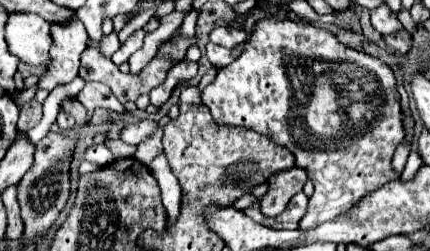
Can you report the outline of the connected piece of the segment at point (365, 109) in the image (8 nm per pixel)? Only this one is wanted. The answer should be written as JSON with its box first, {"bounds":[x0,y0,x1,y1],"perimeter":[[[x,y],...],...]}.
{"bounds":[201,17,405,229],"perimeter":[[[273,17],[261,19],[257,23],[253,35],[247,41],[247,47],[239,55],[239,59],[235,59],[227,67],[219,69],[217,75],[215,75],[215,81],[209,87],[205,87],[205,91],[201,93],[201,97],[203,97],[203,103],[211,109],[211,115],[215,119],[215,123],[229,125],[229,127],[247,127],[247,129],[253,129],[253,131],[265,135],[265,137],[271,137],[275,143],[287,147],[295,155],[295,163],[309,173],[309,179],[315,185],[315,193],[309,199],[309,207],[307,207],[305,217],[301,219],[301,229],[311,229],[311,227],[315,227],[319,223],[325,223],[325,221],[335,219],[343,211],[351,209],[363,195],[367,195],[367,193],[379,189],[381,185],[385,185],[385,183],[389,183],[389,181],[393,181],[393,179],[399,177],[393,171],[393,167],[391,167],[391,157],[395,153],[395,147],[405,137],[403,125],[401,125],[401,107],[399,107],[401,97],[399,97],[399,91],[397,91],[397,79],[395,79],[391,67],[387,67],[381,59],[375,59],[375,57],[371,57],[371,55],[367,55],[363,51],[355,51],[355,49],[339,43],[335,39],[335,35],[329,33],[329,31],[325,31],[325,29],[319,29],[319,27],[313,27],[313,25],[301,25],[301,23],[295,23],[291,19],[283,19],[283,21],[277,21]]]}

